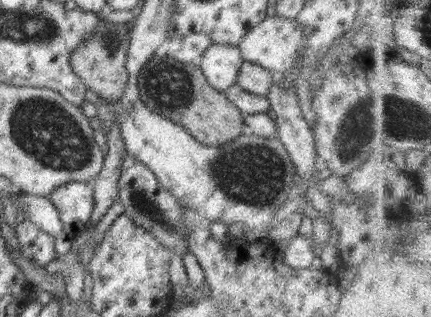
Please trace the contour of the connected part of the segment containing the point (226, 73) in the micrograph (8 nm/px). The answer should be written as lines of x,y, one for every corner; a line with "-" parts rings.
212,43
204,51
198,65
208,84
216,90
225,92
237,82
243,62
241,50
237,46

